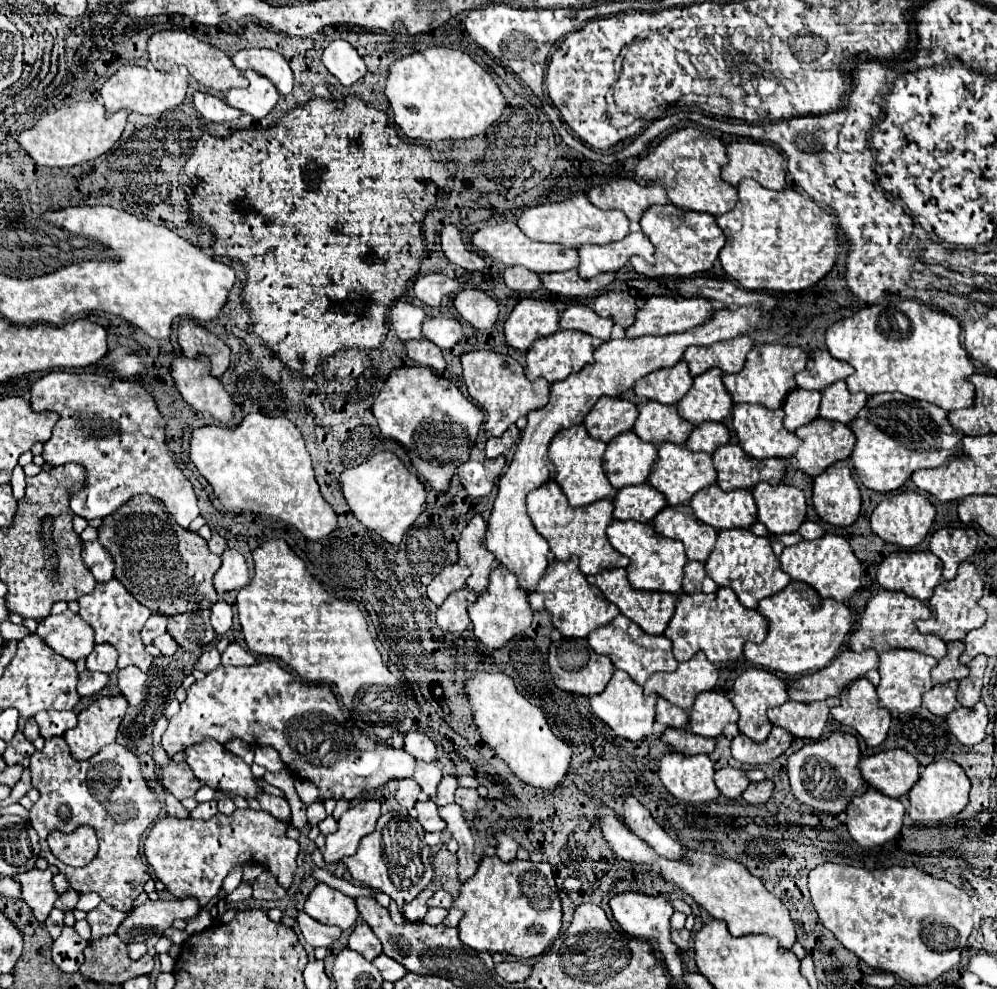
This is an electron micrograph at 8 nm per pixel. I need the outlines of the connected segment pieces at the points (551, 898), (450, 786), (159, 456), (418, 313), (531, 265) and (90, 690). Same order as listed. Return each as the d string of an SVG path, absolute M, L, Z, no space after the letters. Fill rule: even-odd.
M484 857L476 873L462 885L460 897L454 901L454 907L464 911L464 917L458 923L458 937L466 947L488 953L508 953L518 959L532 959L542 955L544 949L558 937L562 927L560 897L548 863L534 863L520 859L504 863L498 857Z
M444 775L442 781L438 783L438 793L436 793L436 803L442 807L442 805L450 805L454 803L454 789L456 789L456 777L452 775Z
M52 371L34 383L30 393L34 411L56 411L62 417L58 429L44 445L44 461L52 467L80 463L86 469L86 485L70 499L70 509L76 515L104 519L134 495L146 493L162 501L184 529L198 517L198 499L192 483L178 469L166 447L164 417L154 397L140 383L98 373ZM106 427L108 433L104 431Z
M398 301L392 307L392 327L396 329L398 337L402 341L408 339L420 339L422 337L422 321L424 321L426 313L422 307L416 307L412 303L406 301Z
M500 223L500 225L488 225L478 229L472 235L472 243L484 251L486 255L502 261L504 265L512 267L512 265L524 265L530 271L542 275L542 273L552 273L552 271L568 271L578 267L578 251L570 249L570 247L562 247L562 245L554 245L554 243L538 243L538 241L530 241L516 223Z
M84 669L78 677L78 693L80 693L80 697L90 697L90 695L98 693L100 689L104 689L106 683L108 683L108 675L92 673L92 671Z

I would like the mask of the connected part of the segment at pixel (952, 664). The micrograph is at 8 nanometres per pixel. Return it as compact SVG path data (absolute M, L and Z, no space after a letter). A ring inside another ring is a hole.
M948 655L944 659L940 659L938 665L932 669L932 681L936 685L944 685L944 683L948 683L952 679L960 681L964 677L968 677L968 667L960 665L954 657L948 657Z

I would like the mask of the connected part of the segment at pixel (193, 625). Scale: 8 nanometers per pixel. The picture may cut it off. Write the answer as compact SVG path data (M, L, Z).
M192 611L170 617L168 633L178 641L186 651L200 649L216 639L216 633L210 625L210 611Z

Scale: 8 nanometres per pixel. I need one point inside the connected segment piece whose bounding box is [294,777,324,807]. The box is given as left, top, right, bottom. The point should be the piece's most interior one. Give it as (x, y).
(308, 792)

